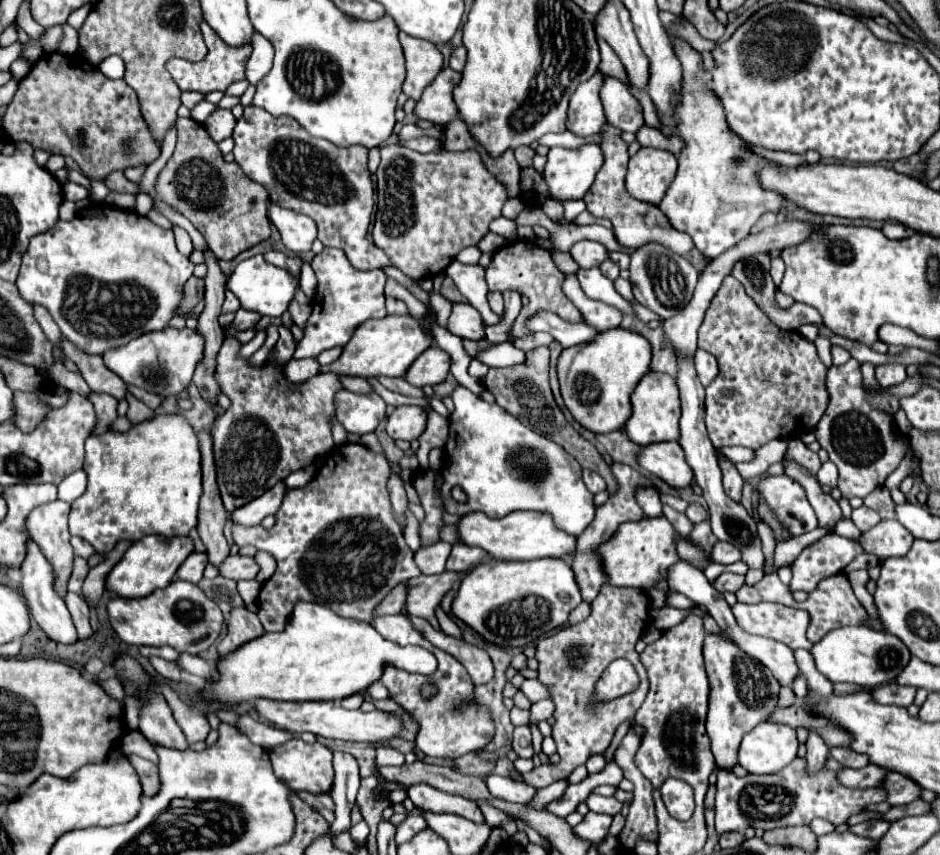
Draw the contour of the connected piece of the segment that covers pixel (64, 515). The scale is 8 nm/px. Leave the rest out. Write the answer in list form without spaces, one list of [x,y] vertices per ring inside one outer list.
[[[52,501],[32,509],[26,519],[30,537],[40,545],[58,573],[58,593],[62,593],[62,597],[66,595],[66,581],[70,577],[74,557],[68,533],[68,513],[68,503]]]

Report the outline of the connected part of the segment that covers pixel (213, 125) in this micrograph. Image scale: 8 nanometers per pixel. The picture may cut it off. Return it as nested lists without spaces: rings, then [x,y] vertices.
[[[216,109],[214,113],[206,119],[206,131],[210,133],[210,137],[214,137],[216,143],[220,143],[222,139],[232,135],[234,129],[234,115],[230,109]]]

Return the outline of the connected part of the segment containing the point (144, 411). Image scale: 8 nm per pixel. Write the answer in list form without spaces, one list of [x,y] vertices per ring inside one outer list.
[[[126,393],[126,401],[130,405],[130,409],[128,409],[128,419],[130,421],[140,423],[140,421],[146,421],[150,415],[154,415],[154,411],[148,405],[144,405],[140,399],[132,397],[130,393]]]

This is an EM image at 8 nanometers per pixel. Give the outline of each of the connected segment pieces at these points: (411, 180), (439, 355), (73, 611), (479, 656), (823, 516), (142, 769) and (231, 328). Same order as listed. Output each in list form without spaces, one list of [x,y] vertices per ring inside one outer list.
[[[398,143],[382,147],[382,161],[376,171],[378,177],[378,213],[372,229],[374,243],[388,255],[394,267],[412,279],[428,279],[444,271],[458,251],[476,245],[488,231],[490,223],[502,217],[502,207],[508,201],[506,187],[486,169],[476,149],[418,153]]]
[[[430,347],[410,365],[404,379],[414,387],[438,385],[446,379],[448,369],[450,369],[450,355],[440,347]]]
[[[68,591],[66,605],[68,605],[70,615],[74,619],[74,625],[78,629],[78,637],[80,639],[86,639],[86,635],[90,637],[92,635],[92,627],[90,627],[90,609],[88,609],[86,599],[82,595],[78,595],[78,593]]]
[[[410,617],[410,621],[414,621],[414,625],[424,633],[424,637],[428,641],[432,641],[436,647],[442,647],[446,653],[456,657],[466,667],[466,671],[470,673],[474,685],[484,685],[492,679],[494,667],[492,667],[492,661],[490,661],[486,651],[482,651],[480,647],[474,647],[466,641],[454,639],[442,631],[434,631],[426,619]]]
[[[784,461],[784,465],[786,465],[784,473],[794,477],[796,481],[800,481],[802,487],[806,489],[808,501],[818,515],[818,525],[834,531],[836,523],[842,519],[842,511],[840,511],[838,501],[834,501],[830,495],[822,493],[822,489],[818,489],[818,481],[814,477],[810,477],[810,473],[806,473],[806,469],[802,469],[800,465],[790,465],[786,461]]]
[[[128,755],[128,759],[134,765],[134,769],[138,771],[144,795],[154,795],[158,791],[158,767],[138,755]]]
[[[238,309],[234,321],[224,329],[224,335],[226,335],[226,337],[234,337],[234,335],[240,333],[240,331],[246,331],[246,329],[250,329],[250,327],[256,327],[258,319],[260,319],[258,313],[250,313],[250,311],[246,311],[246,309]]]

